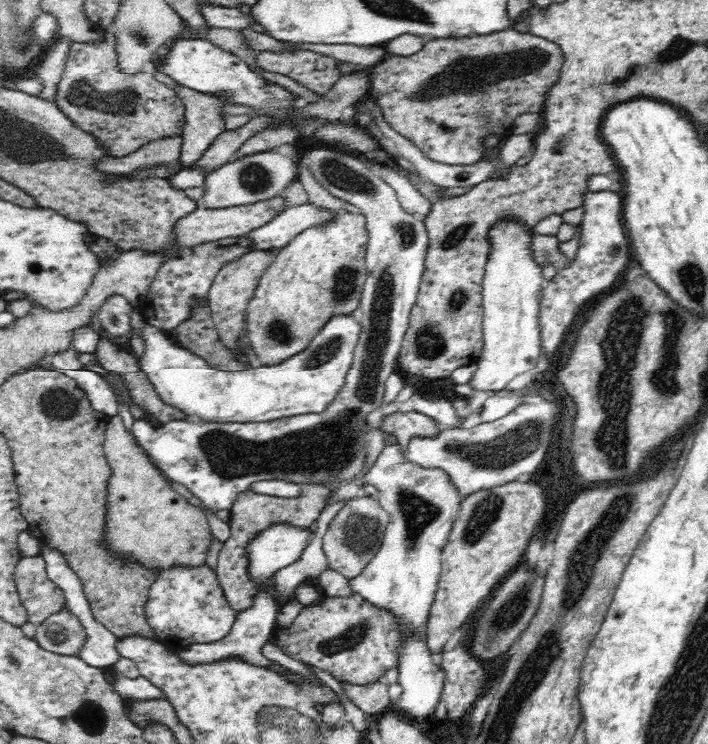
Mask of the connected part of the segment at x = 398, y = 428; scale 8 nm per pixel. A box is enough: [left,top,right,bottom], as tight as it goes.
[380,412,440,454]

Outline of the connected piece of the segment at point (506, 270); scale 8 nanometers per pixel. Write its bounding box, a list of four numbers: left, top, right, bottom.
[468,218,546,392]

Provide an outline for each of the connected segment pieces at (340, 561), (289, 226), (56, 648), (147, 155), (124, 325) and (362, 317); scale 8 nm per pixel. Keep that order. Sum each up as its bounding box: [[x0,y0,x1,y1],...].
[[324,494,390,578],[246,204,336,252],[34,606,88,656],[94,136,182,174],[98,294,132,336],[130,146,430,514]]

